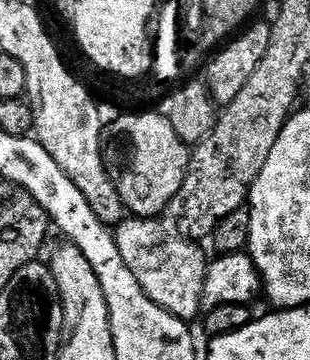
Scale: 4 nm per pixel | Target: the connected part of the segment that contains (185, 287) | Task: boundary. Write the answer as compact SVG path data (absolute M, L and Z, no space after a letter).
M129 217L115 229L115 238L127 267L138 278L146 296L166 312L172 313L187 324L194 323L205 305L204 285L208 280L210 258L199 250L195 241L167 230L160 220Z

